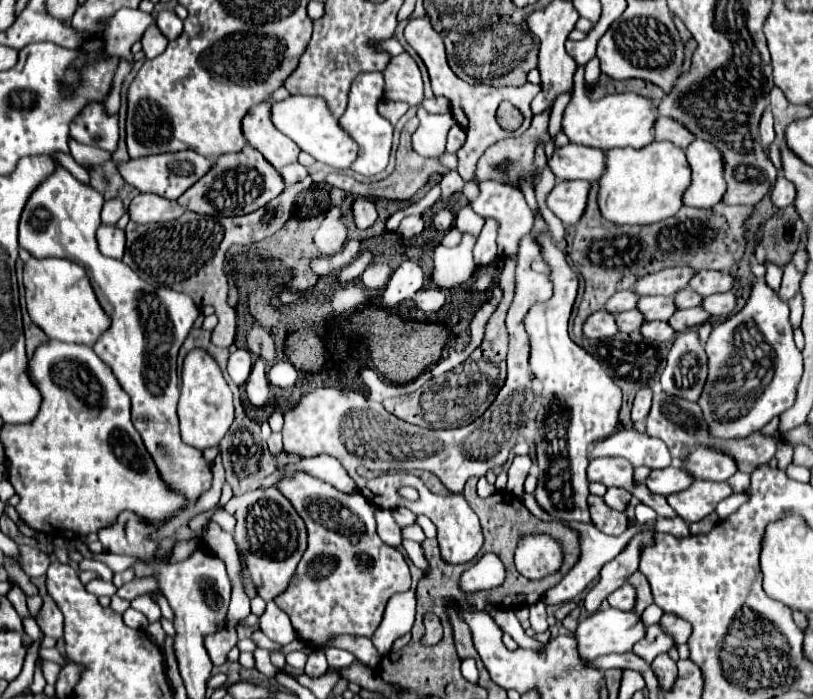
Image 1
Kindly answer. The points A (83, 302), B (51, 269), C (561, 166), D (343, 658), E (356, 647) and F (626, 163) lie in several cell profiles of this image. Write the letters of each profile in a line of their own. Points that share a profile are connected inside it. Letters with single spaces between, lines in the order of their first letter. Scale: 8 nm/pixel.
A B
C
D
E
F

